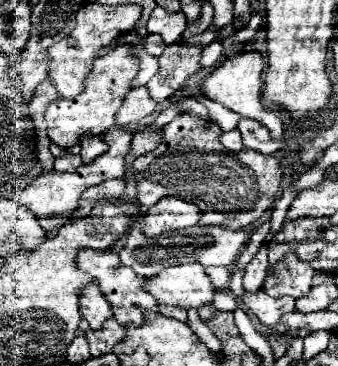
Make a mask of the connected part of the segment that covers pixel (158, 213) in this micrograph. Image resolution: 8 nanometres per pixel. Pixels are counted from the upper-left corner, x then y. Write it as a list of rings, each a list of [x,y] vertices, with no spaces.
[[[163,197],[145,213],[143,233],[147,237],[155,237],[171,229],[193,227],[199,223],[201,215],[201,209],[193,203],[187,203],[177,197]]]

